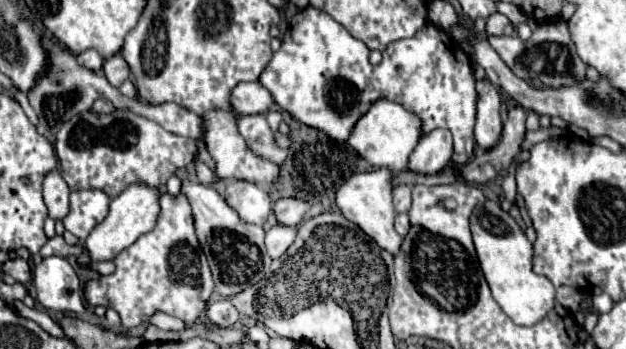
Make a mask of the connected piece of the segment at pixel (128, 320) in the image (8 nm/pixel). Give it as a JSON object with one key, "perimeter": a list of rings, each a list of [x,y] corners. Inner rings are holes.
{"perimeter":[[[163,193],[159,197],[159,217],[157,225],[141,235],[131,247],[123,249],[115,259],[115,273],[101,277],[97,281],[89,281],[85,287],[85,297],[91,305],[103,305],[111,307],[121,315],[123,327],[137,327],[141,323],[147,323],[149,317],[155,311],[163,311],[167,315],[173,315],[181,321],[185,321],[187,327],[195,323],[195,319],[201,315],[201,311],[207,305],[207,299],[213,293],[213,277],[205,259],[205,253],[201,251],[201,245],[195,235],[193,227],[193,213],[189,207],[189,201],[185,199],[185,193],[179,193],[177,197],[171,197],[169,193]],[[177,249],[177,253],[197,253],[199,259],[199,277],[197,281],[183,281],[171,267],[171,253]]]}

